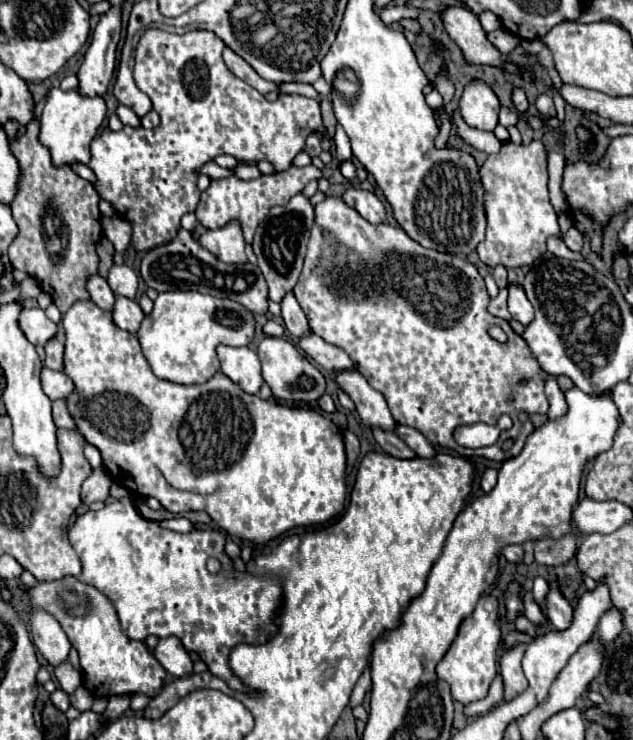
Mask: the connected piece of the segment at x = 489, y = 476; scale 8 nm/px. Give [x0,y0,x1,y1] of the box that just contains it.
[480,468,498,493]

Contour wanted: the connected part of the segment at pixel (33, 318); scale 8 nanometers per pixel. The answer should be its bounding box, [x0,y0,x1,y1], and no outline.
[19,308,57,346]

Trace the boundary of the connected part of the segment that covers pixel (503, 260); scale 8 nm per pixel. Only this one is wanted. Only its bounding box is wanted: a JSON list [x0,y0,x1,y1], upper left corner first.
[477,138,561,268]

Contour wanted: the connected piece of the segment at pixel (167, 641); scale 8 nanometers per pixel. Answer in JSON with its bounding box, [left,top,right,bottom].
[153,636,193,678]

